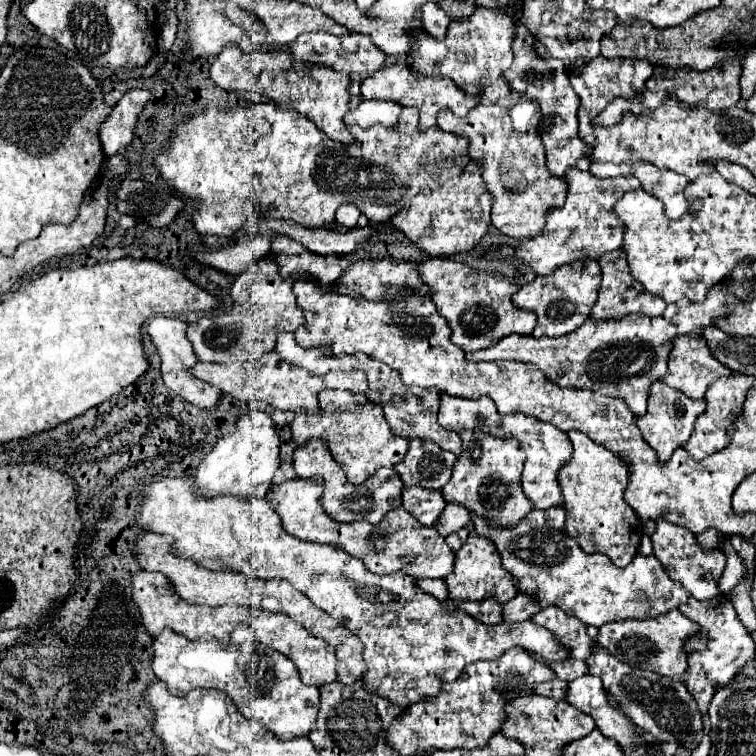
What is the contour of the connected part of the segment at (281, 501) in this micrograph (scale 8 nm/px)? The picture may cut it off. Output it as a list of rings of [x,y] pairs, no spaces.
[[[291,478],[285,482],[277,482],[269,488],[267,500],[275,504],[275,512],[281,518],[285,530],[307,542],[329,544],[333,548],[341,548],[351,556],[359,558],[365,568],[373,574],[393,574],[403,570],[413,578],[443,578],[453,570],[455,554],[445,544],[443,536],[435,528],[427,528],[417,524],[417,520],[405,508],[393,508],[385,514],[381,524],[365,524],[365,522],[335,522],[325,514],[319,504],[319,496],[323,492],[319,478]]]

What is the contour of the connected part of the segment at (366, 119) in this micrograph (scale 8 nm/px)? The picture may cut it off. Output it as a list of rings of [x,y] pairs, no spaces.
[[[365,100],[359,104],[357,110],[345,114],[345,124],[347,126],[361,126],[369,128],[373,124],[385,124],[393,126],[397,122],[401,108],[395,102],[385,102],[385,100]]]

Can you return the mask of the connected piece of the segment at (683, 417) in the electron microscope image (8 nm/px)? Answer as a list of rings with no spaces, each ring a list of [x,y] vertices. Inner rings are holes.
[[[655,382],[651,384],[649,390],[649,406],[647,406],[647,414],[637,418],[637,428],[641,430],[643,438],[651,444],[651,448],[657,452],[659,460],[669,460],[673,450],[683,446],[691,432],[693,432],[693,424],[697,420],[697,416],[705,410],[705,400],[693,400],[689,396],[685,396],[683,392],[663,384],[663,382]]]

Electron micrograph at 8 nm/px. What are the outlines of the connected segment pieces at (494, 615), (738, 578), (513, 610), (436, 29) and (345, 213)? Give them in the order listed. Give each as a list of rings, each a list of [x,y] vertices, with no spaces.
[[[483,600],[483,602],[463,602],[461,610],[469,612],[475,620],[481,620],[483,624],[499,624],[501,622],[501,604],[495,600]]]
[[[730,539],[723,540],[723,552],[727,556],[727,566],[725,566],[725,572],[723,572],[721,580],[719,580],[719,592],[729,598],[733,594],[735,586],[745,582],[747,572],[745,572],[743,558],[735,552]]]
[[[517,594],[513,600],[503,604],[503,622],[521,622],[535,616],[541,608],[533,604],[533,598],[527,594]]]
[[[429,2],[429,4],[423,4],[421,6],[421,22],[423,22],[423,28],[431,34],[431,36],[435,36],[435,38],[443,38],[445,36],[445,30],[447,30],[447,24],[451,22],[449,20],[449,16],[443,12],[443,10],[439,10],[433,2]]]
[[[345,204],[345,206],[341,206],[341,208],[337,210],[335,220],[337,220],[341,226],[345,226],[345,228],[355,228],[359,216],[361,216],[361,212],[359,212],[357,206],[353,206],[353,204]]]

